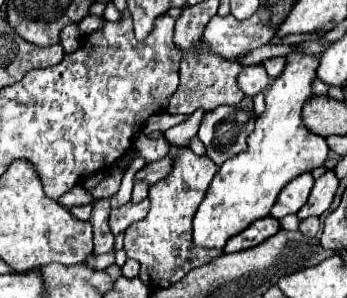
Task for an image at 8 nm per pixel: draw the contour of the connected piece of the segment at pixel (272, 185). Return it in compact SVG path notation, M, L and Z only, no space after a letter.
M289 52L283 74L273 80L265 92L265 112L257 118L255 130L247 138L247 150L227 160L211 182L193 220L193 244L205 248L223 248L225 242L249 228L255 220L269 216L279 192L297 176L325 164L329 146L325 138L315 136L303 124L301 110L313 98L313 80L319 56Z

